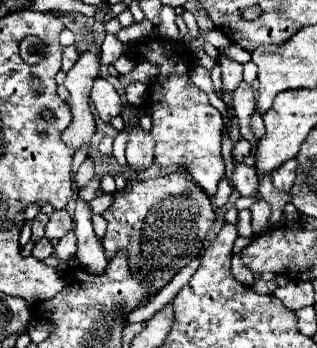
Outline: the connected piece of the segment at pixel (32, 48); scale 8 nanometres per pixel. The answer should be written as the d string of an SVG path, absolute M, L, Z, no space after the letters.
M25 37L21 41L21 59L27 65L37 65L39 61L43 61L45 51L47 51L47 45L39 41L39 37Z

